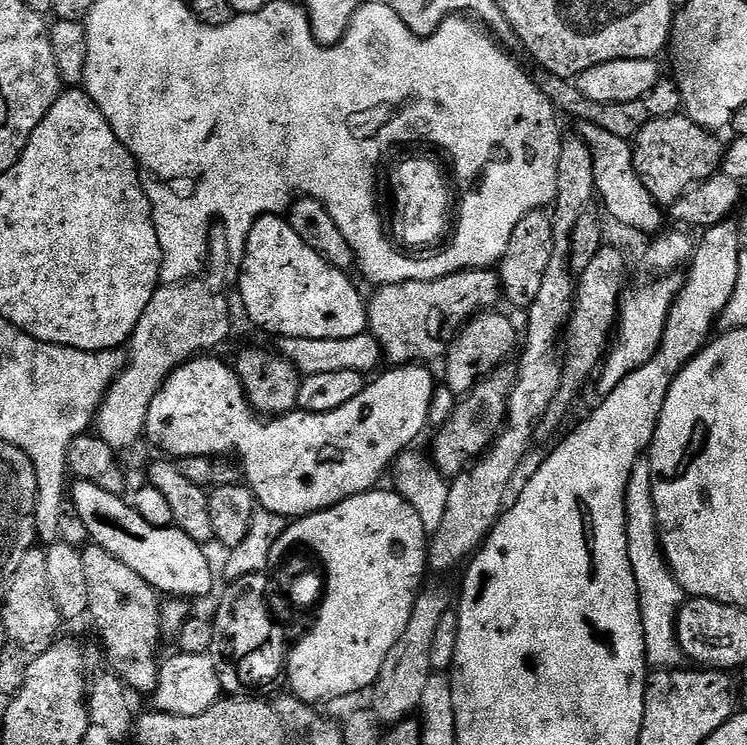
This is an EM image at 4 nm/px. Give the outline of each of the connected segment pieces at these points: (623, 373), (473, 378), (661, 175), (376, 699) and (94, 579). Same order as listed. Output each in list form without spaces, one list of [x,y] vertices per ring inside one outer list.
[[[672,274],[663,278],[656,278],[653,284],[648,284],[645,288],[637,290],[633,296],[625,295],[622,300],[622,307],[618,312],[618,336],[620,341],[611,345],[602,367],[599,369],[601,393],[607,394],[622,382],[634,370],[646,366],[650,358],[660,349],[660,343],[666,330],[668,315],[672,309],[672,304],[676,300],[676,293],[680,291],[681,281],[675,280],[677,277]]]
[[[481,310],[469,319],[468,323],[457,332],[449,346],[444,364],[444,380],[449,393],[466,394],[475,384],[492,375],[501,367],[504,356],[518,348],[518,332],[508,316],[497,310]]]
[[[687,114],[663,116],[654,122],[646,122],[646,126],[642,126],[642,130],[634,137],[634,143],[632,144],[634,166],[638,170],[642,182],[660,205],[671,206],[686,189],[717,175],[724,159],[725,145],[722,140],[720,144],[720,140],[716,136],[719,135],[715,131],[696,124]]]
[[[425,587],[416,597],[416,605],[410,614],[410,622],[406,622],[406,631],[398,643],[386,654],[386,662],[382,662],[382,670],[376,683],[370,689],[372,701],[370,707],[380,719],[381,725],[391,726],[400,720],[411,717],[422,702],[422,693],[426,682],[434,674],[431,664],[431,650],[434,643],[434,633],[442,614],[450,609],[448,592],[444,588]]]
[[[89,543],[82,551],[82,567],[86,574],[88,591],[88,616],[96,623],[108,660],[113,664],[115,675],[124,681],[133,693],[155,693],[160,677],[160,664],[156,651],[160,648],[160,628],[162,629],[162,600],[156,589],[134,574],[126,562],[122,562],[104,550],[102,546]]]

